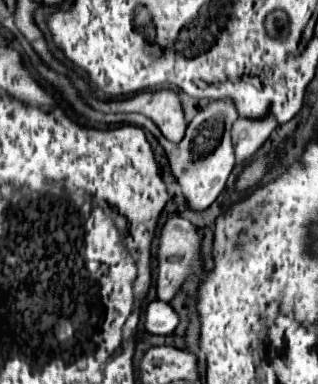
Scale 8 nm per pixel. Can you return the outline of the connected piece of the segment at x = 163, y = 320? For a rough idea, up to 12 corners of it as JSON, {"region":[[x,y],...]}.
{"region":[[164,301],[146,307],[146,329],[170,335],[180,317]]}

